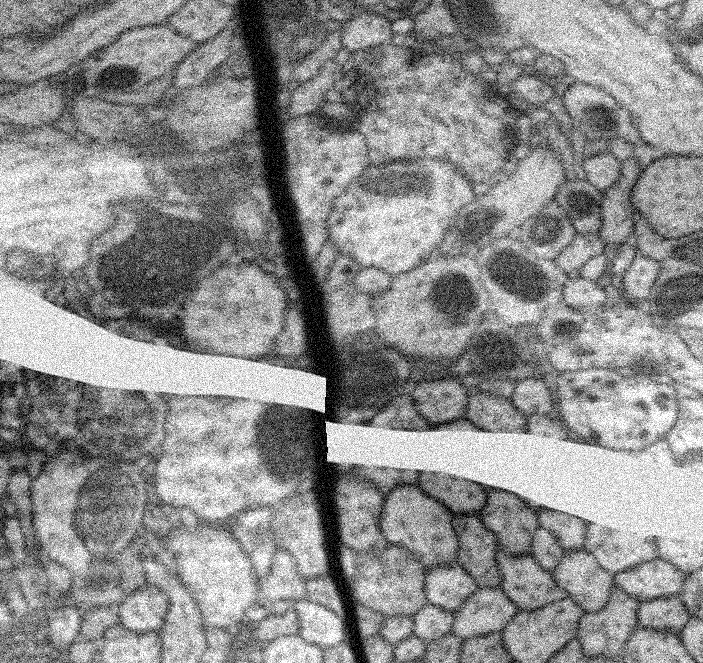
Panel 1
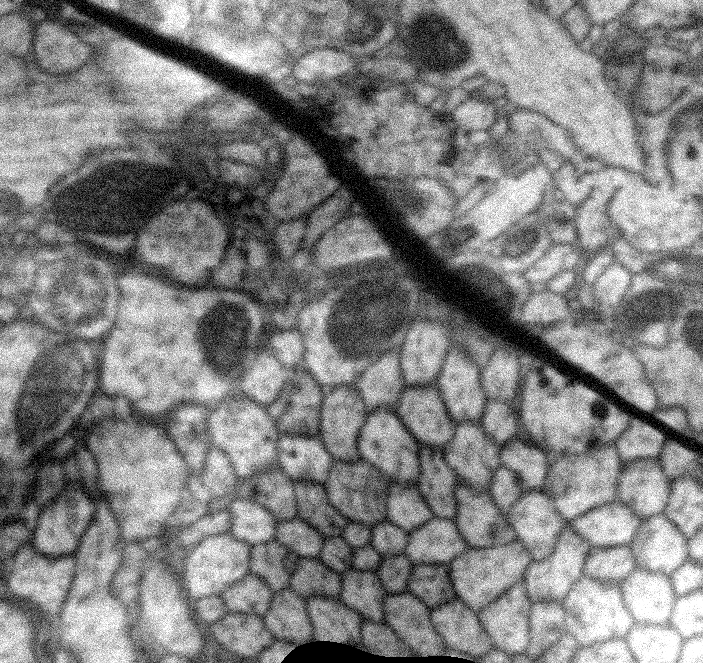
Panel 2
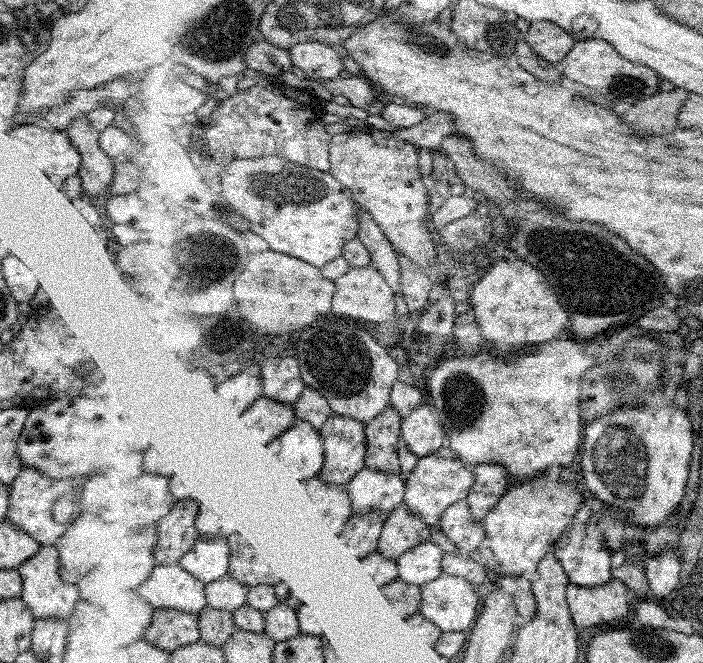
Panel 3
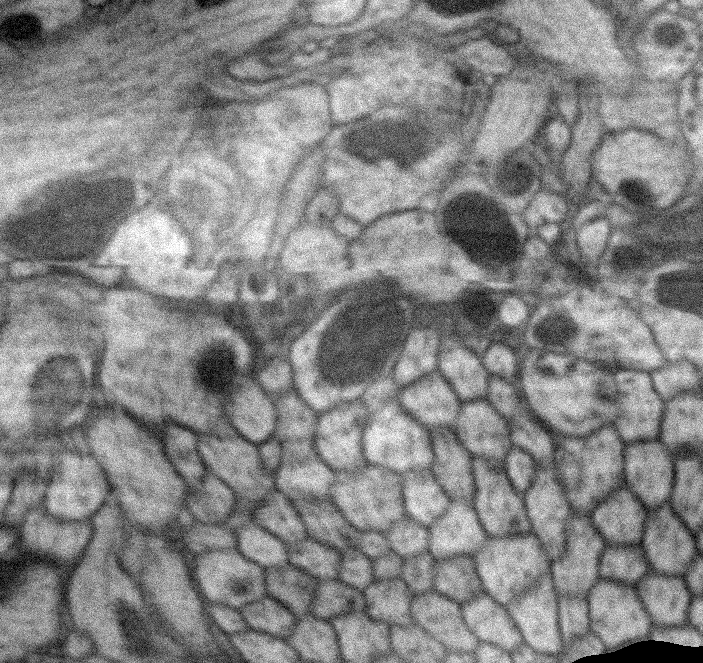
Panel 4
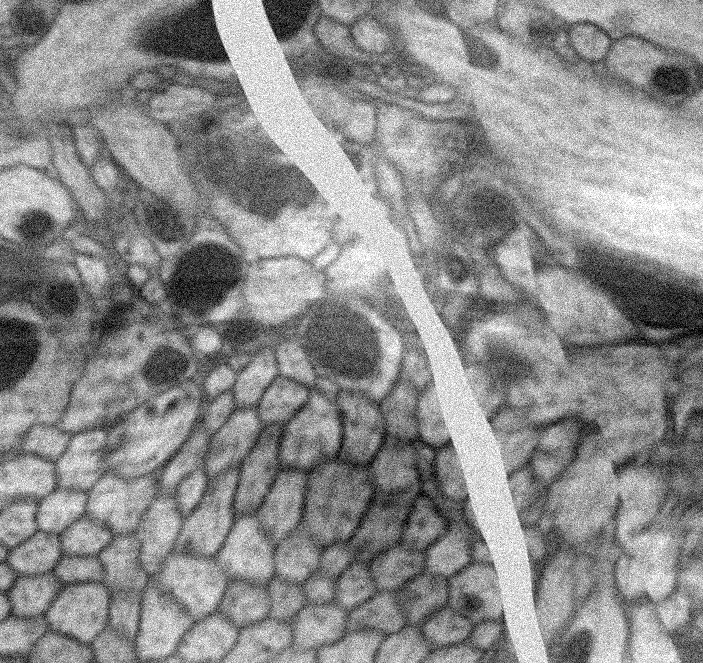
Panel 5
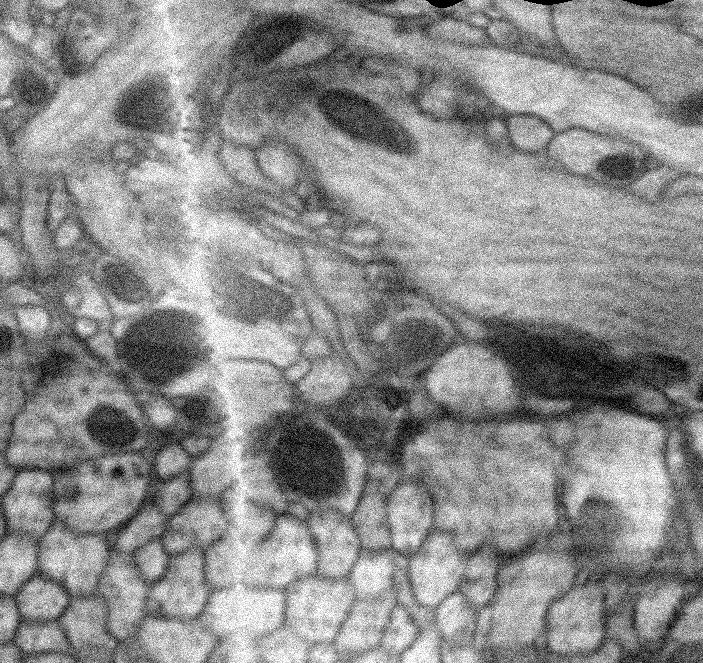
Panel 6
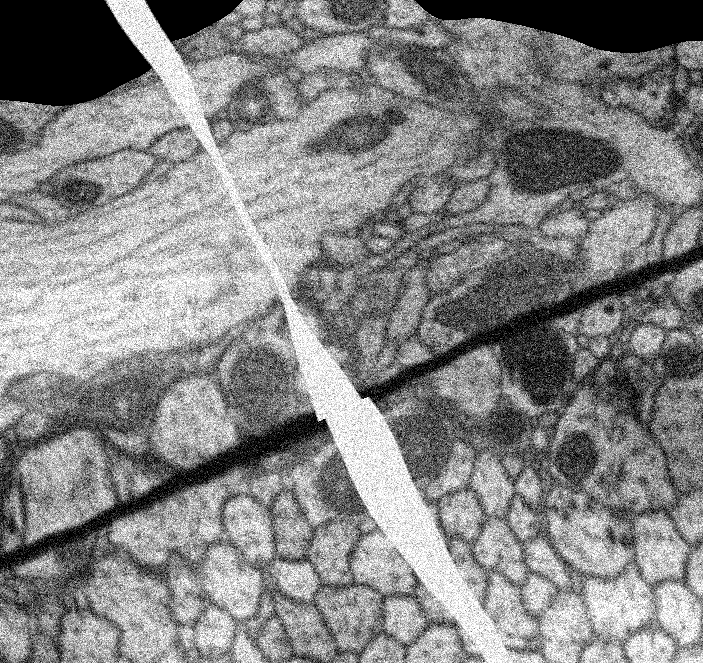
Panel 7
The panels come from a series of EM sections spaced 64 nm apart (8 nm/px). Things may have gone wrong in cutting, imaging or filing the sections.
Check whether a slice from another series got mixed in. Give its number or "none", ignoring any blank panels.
none

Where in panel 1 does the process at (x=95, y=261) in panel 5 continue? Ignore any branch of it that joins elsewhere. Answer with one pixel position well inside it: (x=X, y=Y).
(x=644, y=272)

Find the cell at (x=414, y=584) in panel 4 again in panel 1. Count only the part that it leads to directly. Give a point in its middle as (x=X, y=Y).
(x=443, y=655)

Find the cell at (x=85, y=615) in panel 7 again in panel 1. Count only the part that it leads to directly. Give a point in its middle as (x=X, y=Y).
(x=146, y=611)

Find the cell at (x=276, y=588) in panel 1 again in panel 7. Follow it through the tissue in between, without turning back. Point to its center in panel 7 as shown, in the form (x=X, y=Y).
(x=215, y=634)

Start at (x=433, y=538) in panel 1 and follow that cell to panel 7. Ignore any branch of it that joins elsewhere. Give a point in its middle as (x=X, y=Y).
(x=376, y=559)

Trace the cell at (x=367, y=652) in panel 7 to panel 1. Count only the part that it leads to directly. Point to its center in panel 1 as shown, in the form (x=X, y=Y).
(x=431, y=622)

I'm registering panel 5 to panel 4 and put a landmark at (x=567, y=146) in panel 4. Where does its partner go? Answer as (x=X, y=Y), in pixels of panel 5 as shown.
(x=100, y=187)

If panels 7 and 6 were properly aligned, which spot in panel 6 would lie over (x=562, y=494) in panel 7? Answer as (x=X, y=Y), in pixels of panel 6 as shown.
(x=129, y=461)

